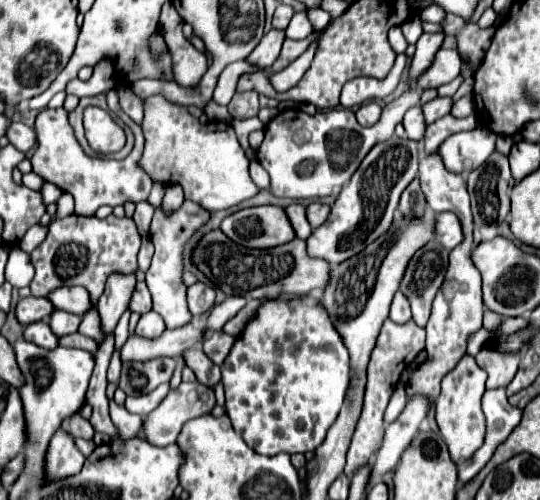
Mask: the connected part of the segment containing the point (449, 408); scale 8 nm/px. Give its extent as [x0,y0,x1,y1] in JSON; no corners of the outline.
[436,354,486,464]

